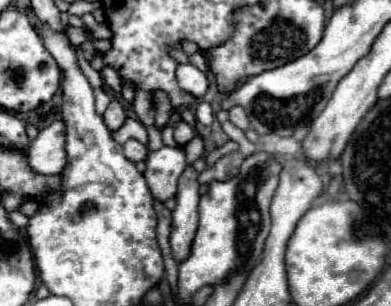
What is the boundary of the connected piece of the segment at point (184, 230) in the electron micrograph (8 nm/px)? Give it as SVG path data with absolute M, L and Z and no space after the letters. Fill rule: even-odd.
M187 167L179 177L177 209L173 211L173 229L171 229L171 253L177 263L189 257L193 231L197 231L197 203L199 203L197 171L193 167Z

